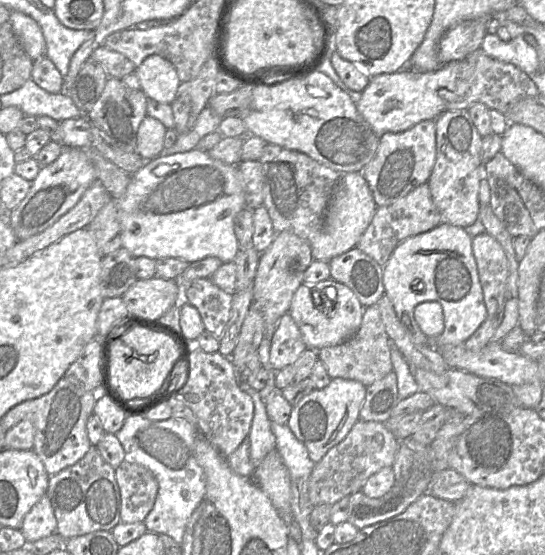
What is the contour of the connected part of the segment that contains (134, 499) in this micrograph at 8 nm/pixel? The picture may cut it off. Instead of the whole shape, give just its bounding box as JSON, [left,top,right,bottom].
[115,460,156,522]

